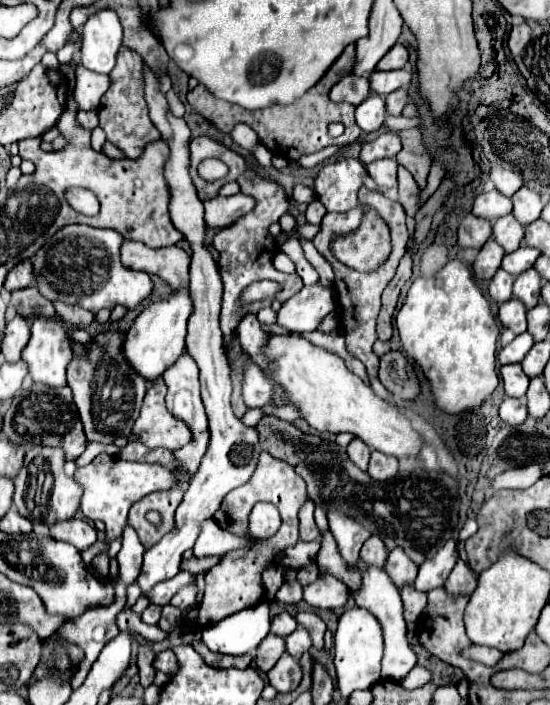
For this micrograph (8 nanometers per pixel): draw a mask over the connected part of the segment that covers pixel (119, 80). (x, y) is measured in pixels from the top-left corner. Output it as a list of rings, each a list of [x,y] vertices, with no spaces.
[[[126,47],[118,51],[116,67],[110,73],[110,87],[100,99],[98,117],[100,117],[100,127],[106,133],[106,139],[118,149],[122,149],[130,159],[140,157],[148,141],[160,139],[158,129],[152,125],[148,117],[148,107],[144,99],[144,61],[136,51],[130,51]]]

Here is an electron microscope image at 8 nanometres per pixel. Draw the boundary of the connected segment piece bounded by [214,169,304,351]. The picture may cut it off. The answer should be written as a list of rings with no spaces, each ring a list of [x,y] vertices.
[[[246,169],[246,173],[238,179],[238,185],[240,185],[242,193],[248,193],[250,197],[256,199],[256,207],[254,207],[254,211],[246,213],[244,217],[238,217],[238,221],[234,221],[232,225],[220,229],[214,237],[214,247],[220,253],[220,275],[224,281],[220,323],[222,323],[222,333],[224,333],[224,345],[228,351],[230,351],[232,343],[236,341],[236,327],[241,318],[247,313],[256,315],[260,309],[272,305],[272,301],[265,300],[262,303],[254,303],[250,307],[242,308],[238,305],[238,299],[240,299],[240,293],[244,287],[248,287],[252,281],[260,279],[278,281],[278,283],[282,283],[282,290],[275,295],[275,299],[283,304],[304,286],[298,275],[280,273],[272,265],[272,255],[276,255],[278,249],[276,249],[276,239],[270,235],[268,227],[272,223],[278,223],[280,217],[288,213],[288,195],[286,195],[284,187],[276,181],[266,181],[266,179],[258,177],[252,169]]]

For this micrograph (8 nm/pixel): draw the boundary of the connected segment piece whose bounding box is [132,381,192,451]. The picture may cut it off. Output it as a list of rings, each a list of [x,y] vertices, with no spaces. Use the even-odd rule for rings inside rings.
[[[164,381],[152,383],[150,389],[146,391],[144,405],[132,427],[132,433],[138,435],[138,441],[150,449],[164,447],[164,449],[176,451],[190,441],[192,433],[186,423],[178,421],[166,409],[164,397],[166,397]]]

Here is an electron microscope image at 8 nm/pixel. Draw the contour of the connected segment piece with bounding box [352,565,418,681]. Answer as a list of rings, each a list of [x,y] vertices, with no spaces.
[[[366,565],[362,573],[362,585],[352,593],[358,607],[368,609],[372,615],[378,617],[384,629],[384,659],[382,659],[382,679],[400,681],[418,661],[418,655],[412,651],[408,639],[406,639],[406,623],[402,617],[402,601],[400,601],[400,589],[390,583],[390,577],[386,569],[378,569],[376,565]]]

